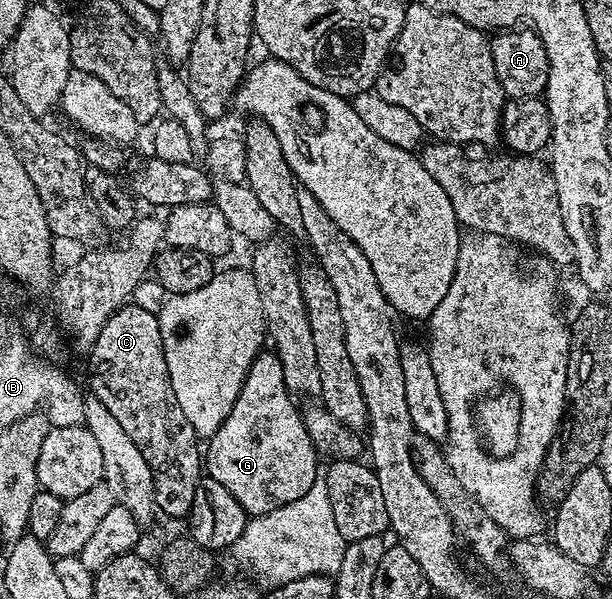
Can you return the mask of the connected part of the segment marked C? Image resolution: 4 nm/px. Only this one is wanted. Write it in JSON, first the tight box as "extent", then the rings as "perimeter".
{"extent":[89,305,204,519],"perimeter":[[[134,305],[121,306],[106,321],[100,336],[90,347],[89,393],[116,416],[120,428],[124,428],[132,444],[140,448],[144,460],[148,460],[157,513],[185,519],[192,508],[192,496],[196,496],[196,483],[204,470],[200,446],[198,450],[200,439],[192,424],[188,424],[180,404],[176,404],[157,313]]]}

